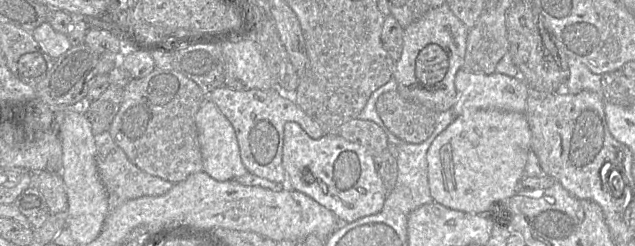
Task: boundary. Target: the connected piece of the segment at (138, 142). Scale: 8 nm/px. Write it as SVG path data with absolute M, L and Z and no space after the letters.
M155 68L154 71L149 73L147 76L138 79L132 79L125 88L123 88L123 97L122 102L114 117L111 126L109 128L109 135L112 137L114 142L125 152L128 159L137 166L140 170L155 176L159 177L165 181L170 181L173 184L181 182L187 179L191 174L198 173L203 171L203 161L202 154L200 150L200 145L198 141L198 132L195 123L195 116L203 102L206 99L205 93L201 90L201 88L192 80L185 77L183 74L176 70L161 70L159 68Z

